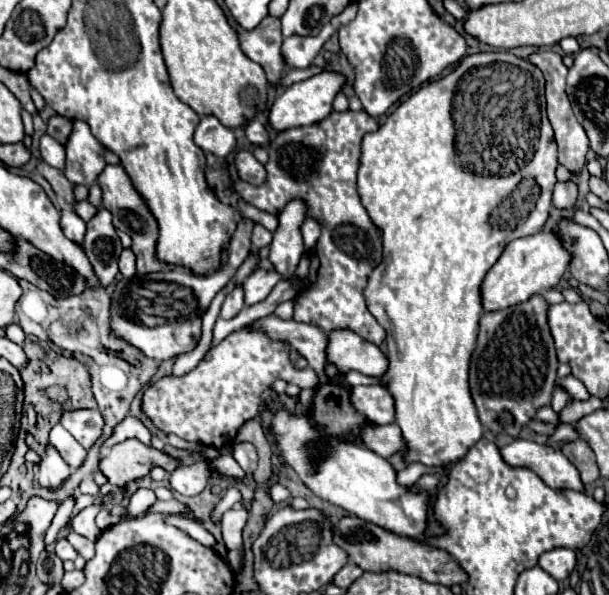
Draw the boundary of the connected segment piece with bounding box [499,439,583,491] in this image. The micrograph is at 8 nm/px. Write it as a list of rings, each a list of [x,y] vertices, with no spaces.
[[[515,439],[513,443],[499,449],[501,457],[511,467],[527,467],[535,471],[553,489],[575,489],[583,491],[579,471],[569,463],[569,459],[549,445],[539,445],[535,441]]]

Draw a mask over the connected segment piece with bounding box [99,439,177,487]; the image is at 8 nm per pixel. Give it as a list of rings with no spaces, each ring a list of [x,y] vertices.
[[[127,439],[111,447],[109,455],[99,461],[99,471],[111,485],[127,485],[149,473],[151,465],[159,465],[165,471],[175,471],[177,461],[163,451],[149,449],[137,439]]]

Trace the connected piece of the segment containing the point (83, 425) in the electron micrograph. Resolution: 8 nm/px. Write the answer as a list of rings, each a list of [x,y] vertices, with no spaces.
[[[77,409],[77,411],[63,411],[61,425],[85,447],[89,449],[97,437],[101,435],[103,417],[97,409]]]

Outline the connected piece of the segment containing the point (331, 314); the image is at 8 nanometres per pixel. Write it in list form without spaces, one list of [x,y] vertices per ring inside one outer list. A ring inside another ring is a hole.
[[[331,111],[323,121],[281,131],[267,143],[267,179],[261,185],[251,185],[241,179],[233,183],[235,193],[243,201],[271,215],[279,215],[293,199],[303,201],[307,215],[321,227],[321,237],[311,253],[305,287],[295,299],[293,319],[313,323],[325,331],[347,327],[373,345],[385,341],[385,329],[369,313],[363,289],[367,275],[381,261],[381,233],[359,201],[357,169],[361,139],[365,133],[377,129],[379,123],[365,111]]]

